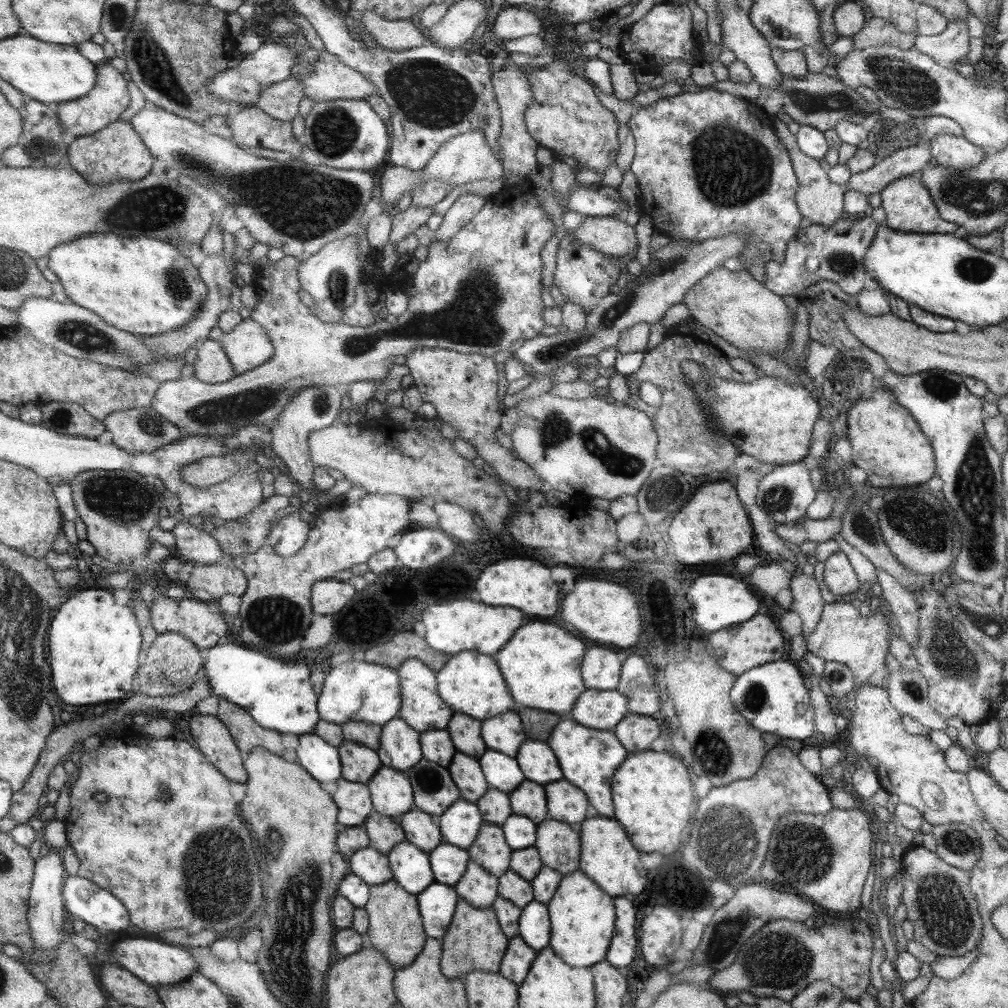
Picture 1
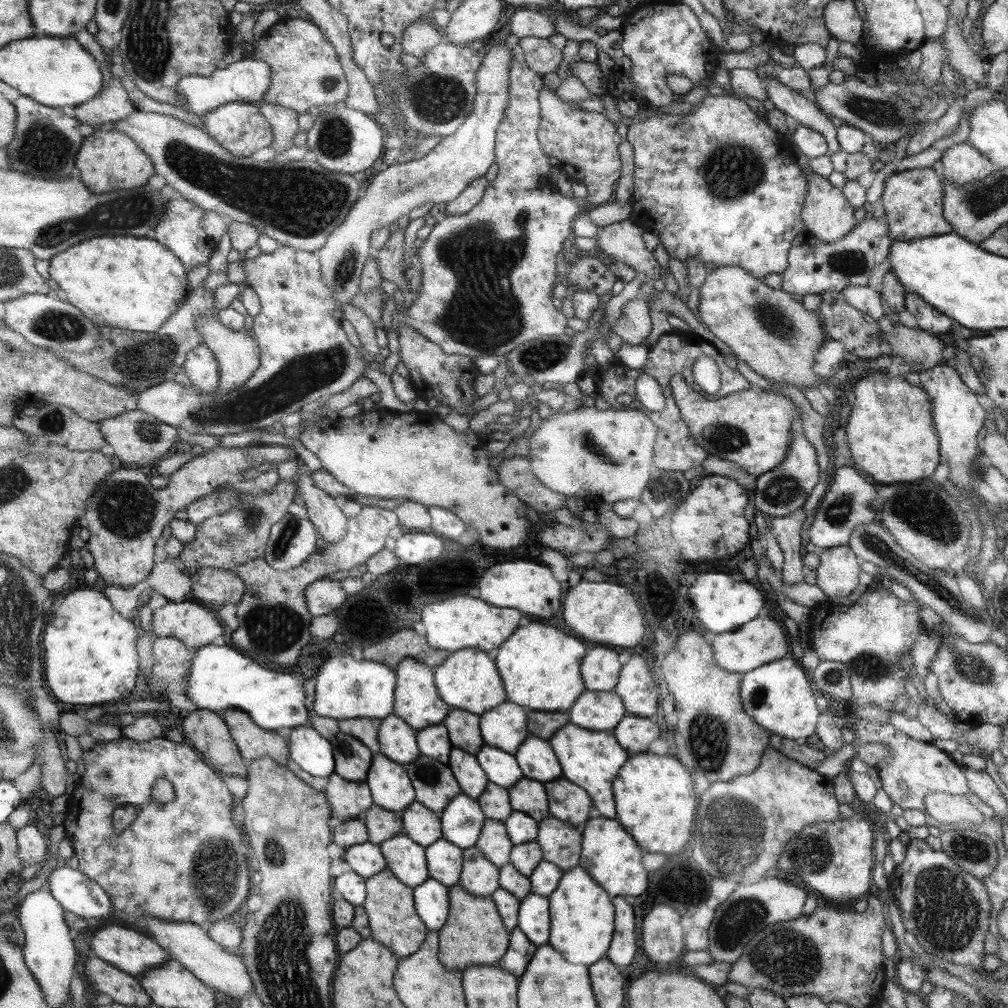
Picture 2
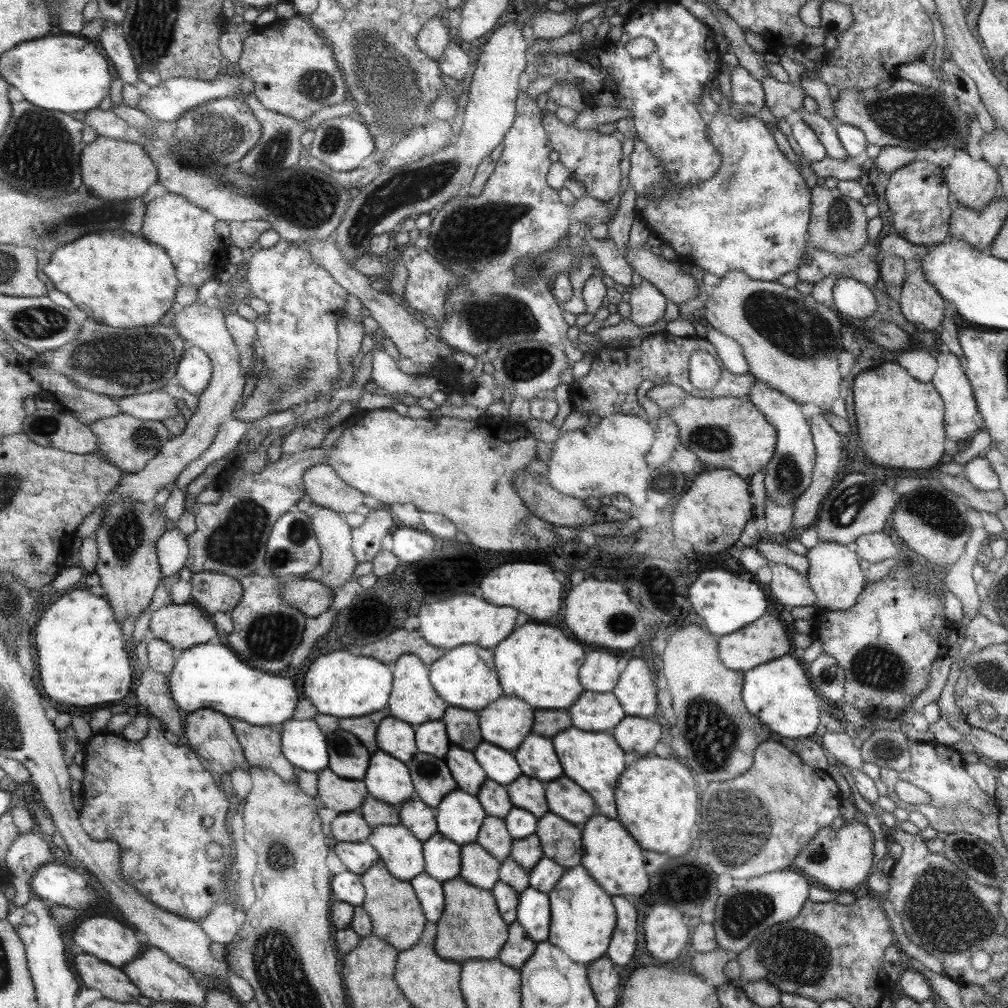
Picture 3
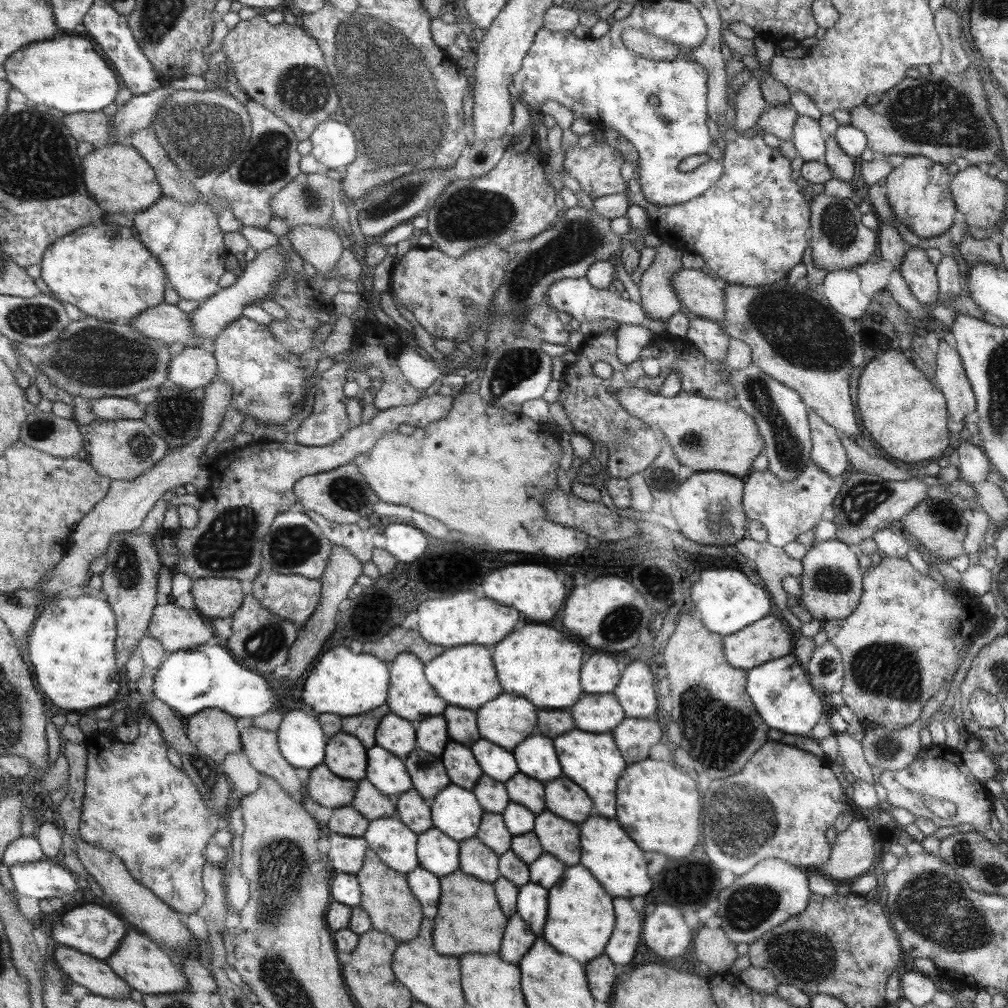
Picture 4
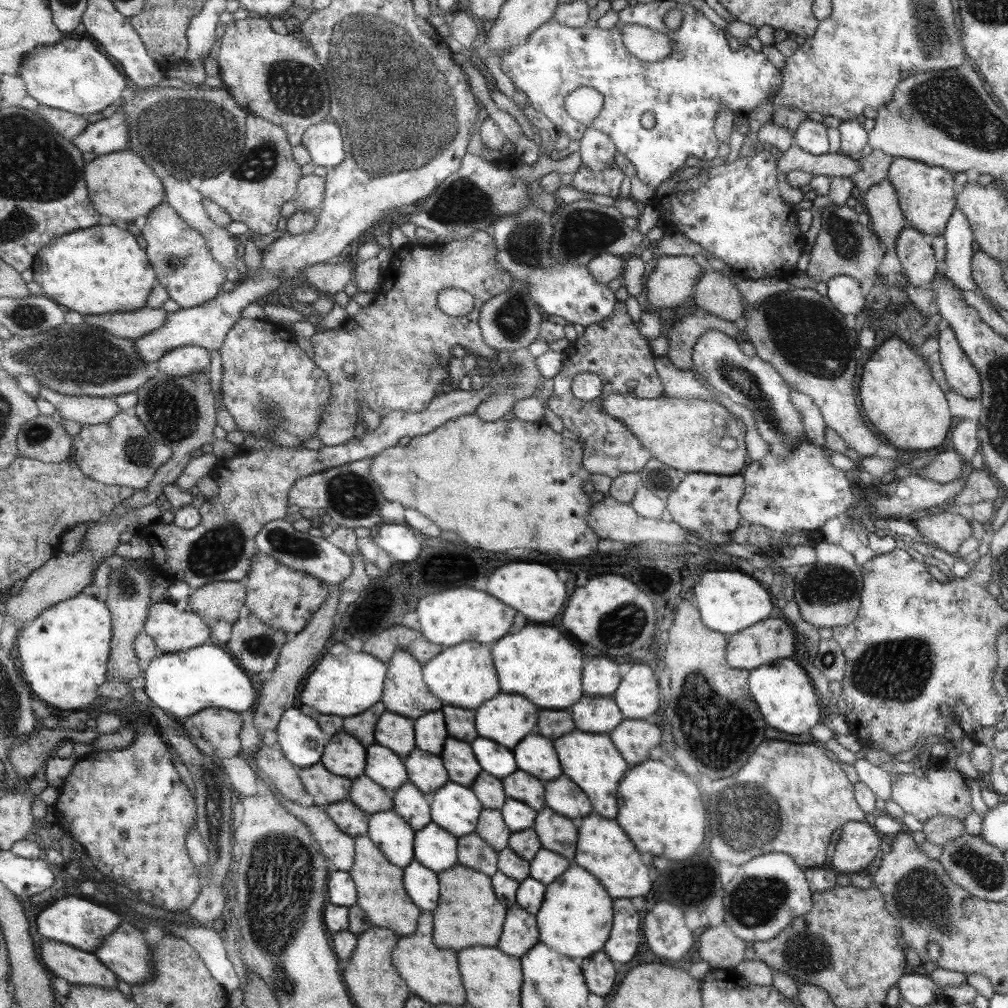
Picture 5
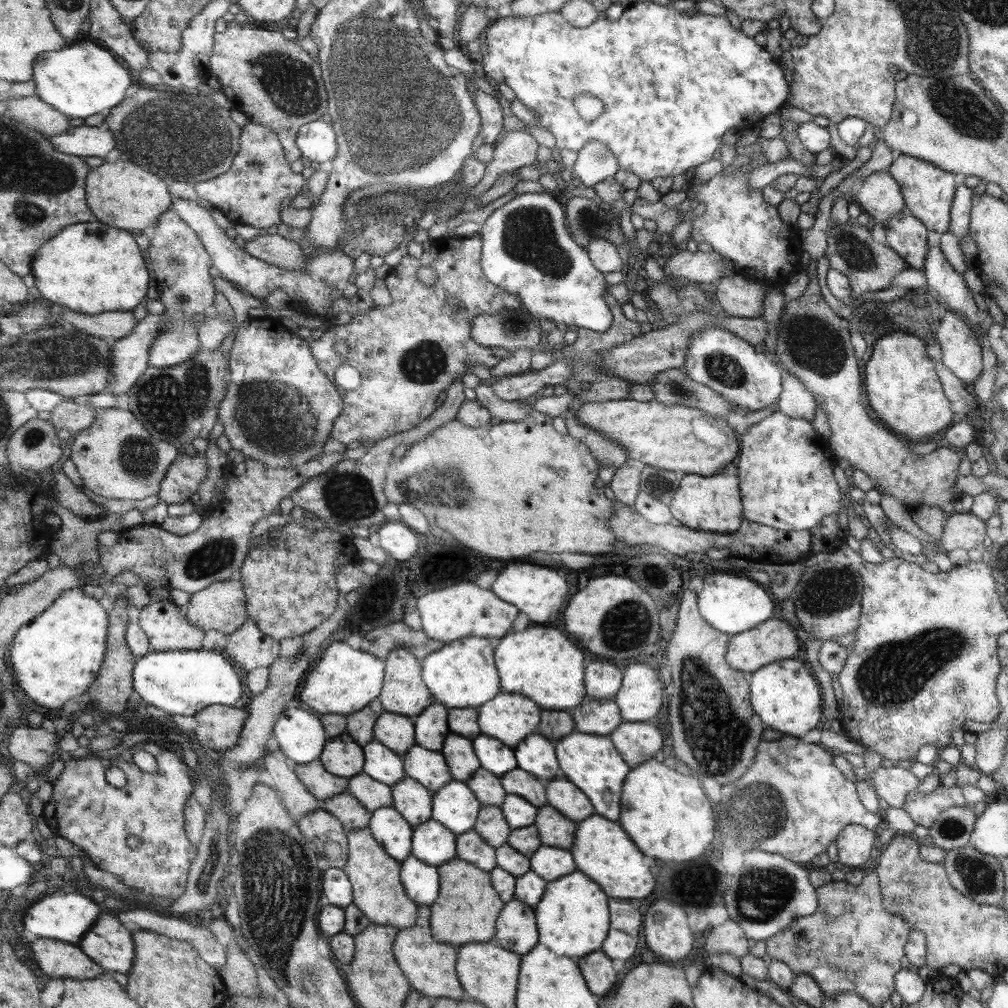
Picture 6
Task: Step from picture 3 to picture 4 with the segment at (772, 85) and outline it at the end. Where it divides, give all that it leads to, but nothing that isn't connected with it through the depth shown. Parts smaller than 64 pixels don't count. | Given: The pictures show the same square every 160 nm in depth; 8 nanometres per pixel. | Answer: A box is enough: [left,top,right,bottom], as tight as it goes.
[756,102,797,140]

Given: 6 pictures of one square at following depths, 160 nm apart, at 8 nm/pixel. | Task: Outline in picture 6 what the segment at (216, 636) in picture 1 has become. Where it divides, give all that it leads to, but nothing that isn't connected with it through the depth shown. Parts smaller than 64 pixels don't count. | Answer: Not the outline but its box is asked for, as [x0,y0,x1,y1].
[136,599,206,650]

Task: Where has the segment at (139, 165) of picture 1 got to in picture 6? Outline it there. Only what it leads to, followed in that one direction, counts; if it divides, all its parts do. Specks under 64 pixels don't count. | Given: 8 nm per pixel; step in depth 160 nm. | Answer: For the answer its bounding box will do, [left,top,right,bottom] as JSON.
[87,157,174,234]

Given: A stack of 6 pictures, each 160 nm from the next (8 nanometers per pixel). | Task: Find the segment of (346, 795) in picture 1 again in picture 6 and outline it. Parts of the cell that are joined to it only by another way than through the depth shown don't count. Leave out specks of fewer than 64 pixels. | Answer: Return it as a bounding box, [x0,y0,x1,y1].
[293,760,350,801]

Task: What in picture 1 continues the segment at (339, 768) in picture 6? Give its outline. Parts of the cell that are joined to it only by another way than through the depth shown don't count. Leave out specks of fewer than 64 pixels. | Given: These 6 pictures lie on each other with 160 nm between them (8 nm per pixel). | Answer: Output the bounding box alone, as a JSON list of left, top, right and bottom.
[339,740,383,783]

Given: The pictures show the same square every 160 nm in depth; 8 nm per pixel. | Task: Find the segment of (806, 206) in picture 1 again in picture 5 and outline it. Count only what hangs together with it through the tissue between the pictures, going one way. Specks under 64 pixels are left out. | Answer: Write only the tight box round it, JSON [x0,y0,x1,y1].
[805,203,883,284]

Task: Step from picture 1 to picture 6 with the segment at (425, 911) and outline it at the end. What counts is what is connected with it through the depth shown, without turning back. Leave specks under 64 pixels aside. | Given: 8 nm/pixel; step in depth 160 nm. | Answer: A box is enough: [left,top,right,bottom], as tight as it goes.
[402,855,442,904]

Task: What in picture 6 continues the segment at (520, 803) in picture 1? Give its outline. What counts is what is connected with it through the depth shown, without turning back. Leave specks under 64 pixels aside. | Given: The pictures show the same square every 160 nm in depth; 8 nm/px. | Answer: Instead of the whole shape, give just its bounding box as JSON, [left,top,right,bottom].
[500,770,545,807]

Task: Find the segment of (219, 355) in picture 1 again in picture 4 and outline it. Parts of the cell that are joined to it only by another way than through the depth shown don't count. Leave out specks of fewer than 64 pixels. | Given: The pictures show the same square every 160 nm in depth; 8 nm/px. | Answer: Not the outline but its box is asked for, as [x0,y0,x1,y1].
[169,347,218,390]

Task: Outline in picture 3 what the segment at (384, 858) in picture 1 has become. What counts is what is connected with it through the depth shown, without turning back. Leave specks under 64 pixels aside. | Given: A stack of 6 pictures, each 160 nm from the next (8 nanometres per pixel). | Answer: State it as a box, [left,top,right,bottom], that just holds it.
[335,840,380,875]

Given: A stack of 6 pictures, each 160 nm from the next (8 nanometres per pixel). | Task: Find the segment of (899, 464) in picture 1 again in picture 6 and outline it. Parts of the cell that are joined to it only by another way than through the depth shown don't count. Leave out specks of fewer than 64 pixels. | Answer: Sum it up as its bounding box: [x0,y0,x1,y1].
[865,332,951,442]

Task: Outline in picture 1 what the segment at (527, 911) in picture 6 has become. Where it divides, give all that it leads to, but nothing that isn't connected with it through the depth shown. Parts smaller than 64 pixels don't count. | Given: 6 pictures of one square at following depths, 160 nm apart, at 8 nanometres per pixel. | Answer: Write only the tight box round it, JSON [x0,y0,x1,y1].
[498,936,537,984]

